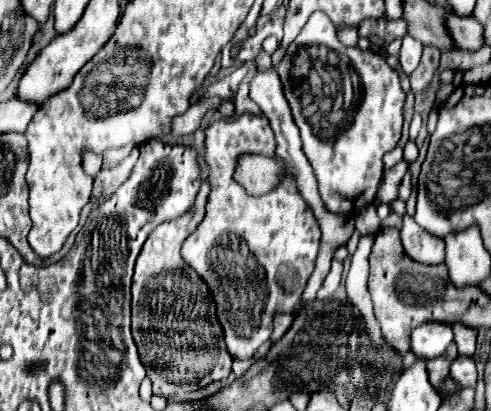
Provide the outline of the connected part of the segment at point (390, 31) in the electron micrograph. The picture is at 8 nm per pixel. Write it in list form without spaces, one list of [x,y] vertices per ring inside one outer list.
[[[378,17],[378,19],[364,19],[360,23],[358,29],[360,37],[380,37],[384,41],[394,41],[396,37],[404,37],[406,35],[406,23],[402,19],[398,21],[388,21],[386,17]]]

